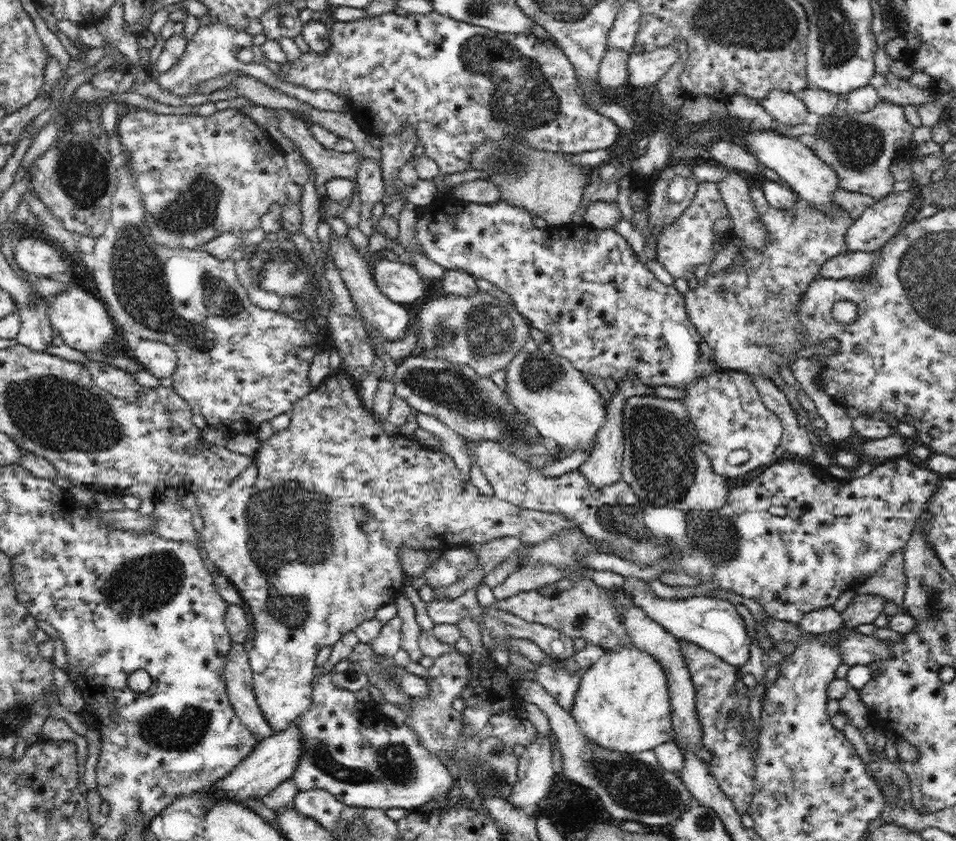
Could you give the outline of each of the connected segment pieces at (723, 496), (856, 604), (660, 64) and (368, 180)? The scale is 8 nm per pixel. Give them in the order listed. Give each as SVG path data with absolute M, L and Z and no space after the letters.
M652 395L631 396L623 408L623 433L625 451L621 478L631 486L642 506L675 506L688 513L696 510L718 510L727 503L728 484L724 477L714 471L708 455L702 449L696 427L690 421L688 407L680 399Z
M856 595L841 613L844 626L855 628L862 624L873 624L875 618L883 612L886 600L879 595Z
M676 44L660 47L652 52L630 53L627 62L628 85L632 89L655 89L668 69L678 62Z
M364 158L357 170L356 182L358 183L358 193L360 193L361 198L361 221L358 224L358 229L367 238L370 238L374 234L371 212L373 206L378 201L382 201L385 193L381 164L370 158Z

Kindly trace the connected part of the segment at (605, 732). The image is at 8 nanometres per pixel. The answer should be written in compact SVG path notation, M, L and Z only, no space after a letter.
M630 644L617 650L606 650L596 664L581 673L581 682L576 696L573 698L574 707L570 714L576 719L584 736L602 748L620 753L639 753L643 750L653 750L660 744L674 740L672 710L666 682L664 667L650 653Z

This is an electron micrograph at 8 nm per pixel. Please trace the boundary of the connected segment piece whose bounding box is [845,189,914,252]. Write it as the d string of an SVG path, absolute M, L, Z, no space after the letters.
M908 190L904 192L890 192L877 202L871 204L862 214L861 218L854 221L846 234L846 246L850 252L864 251L875 252L882 248L886 242L898 235L904 214L914 200L914 193Z

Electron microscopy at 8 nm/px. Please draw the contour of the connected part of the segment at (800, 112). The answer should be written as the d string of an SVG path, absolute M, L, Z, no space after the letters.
M772 90L768 97L760 102L766 112L784 126L798 126L807 120L807 107L792 93Z

